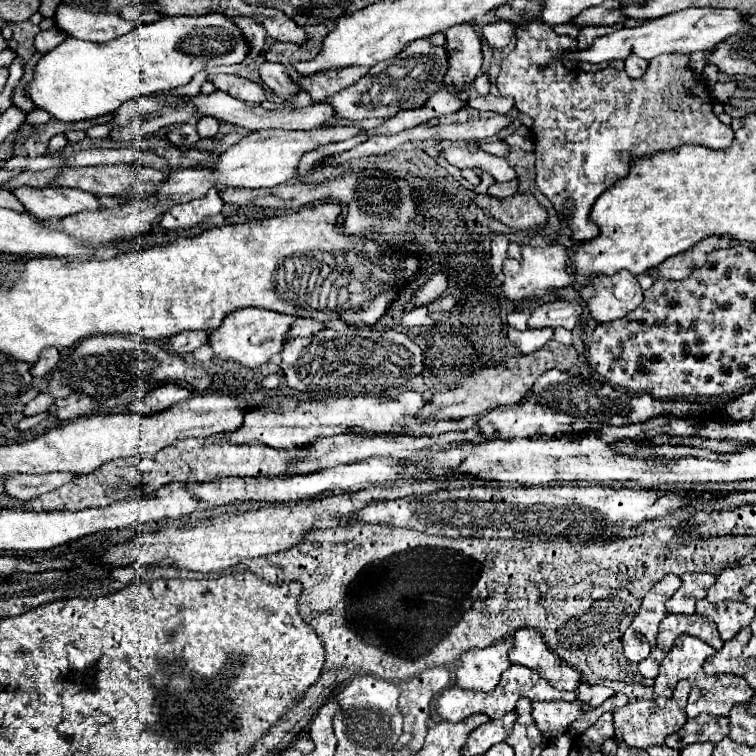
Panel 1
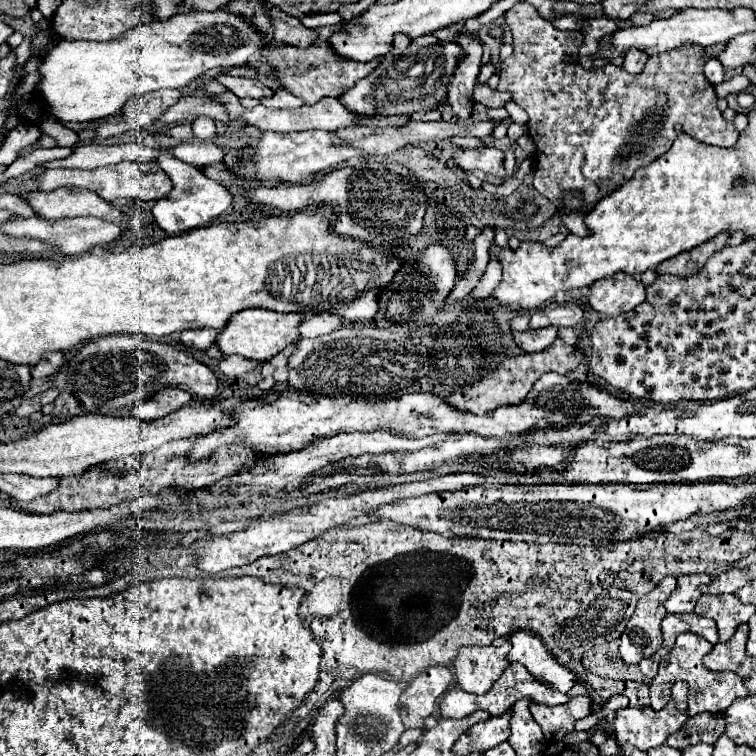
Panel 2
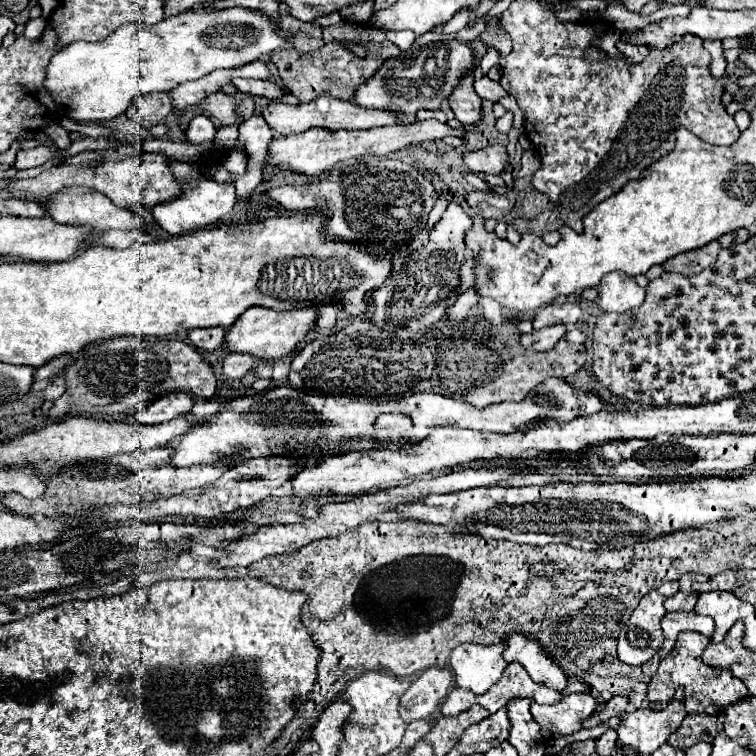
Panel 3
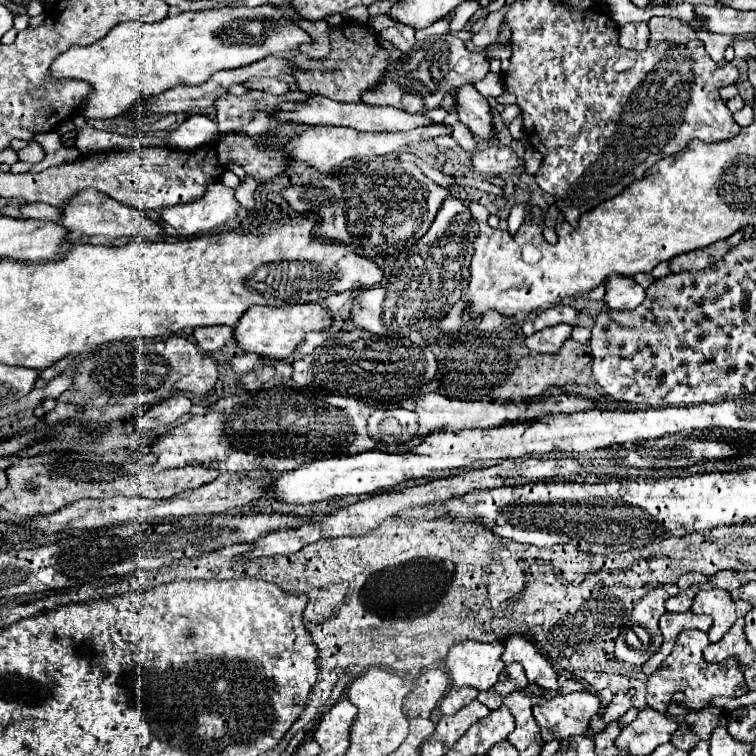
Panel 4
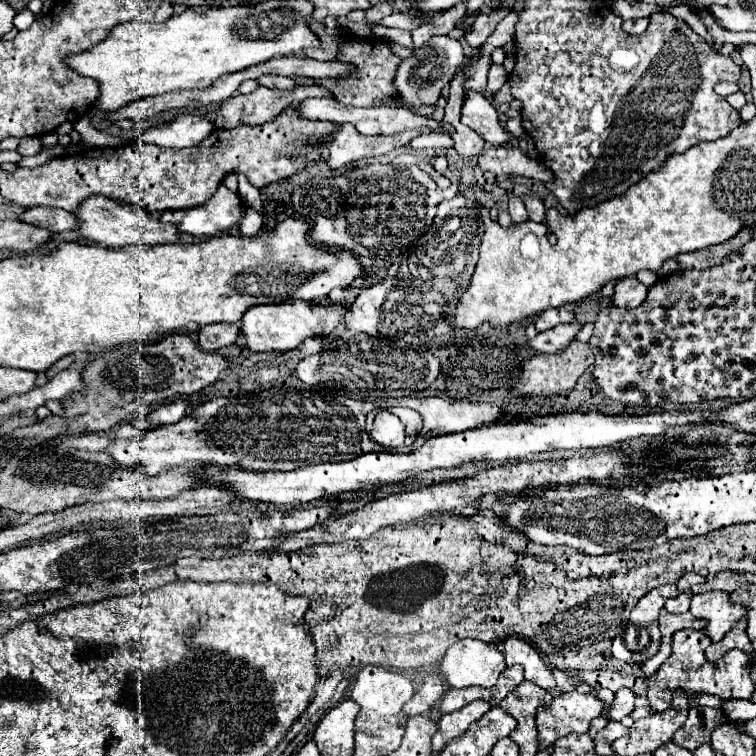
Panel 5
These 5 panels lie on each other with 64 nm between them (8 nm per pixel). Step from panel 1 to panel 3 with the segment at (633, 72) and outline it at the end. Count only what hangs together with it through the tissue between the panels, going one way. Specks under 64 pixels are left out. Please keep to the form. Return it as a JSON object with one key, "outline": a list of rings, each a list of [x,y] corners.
{"outline":[[[618,40],[616,48],[628,58],[628,64],[640,64],[640,60],[644,60],[648,56],[648,48],[646,46],[634,46],[634,44]]]}

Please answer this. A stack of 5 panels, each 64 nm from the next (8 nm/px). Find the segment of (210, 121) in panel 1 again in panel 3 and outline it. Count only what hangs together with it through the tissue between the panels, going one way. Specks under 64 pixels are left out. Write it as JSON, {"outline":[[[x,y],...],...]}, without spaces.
{"outline":[[[196,116],[188,130],[186,130],[186,142],[188,144],[204,144],[204,142],[212,142],[216,136],[216,128],[210,122],[210,118],[206,116]]]}

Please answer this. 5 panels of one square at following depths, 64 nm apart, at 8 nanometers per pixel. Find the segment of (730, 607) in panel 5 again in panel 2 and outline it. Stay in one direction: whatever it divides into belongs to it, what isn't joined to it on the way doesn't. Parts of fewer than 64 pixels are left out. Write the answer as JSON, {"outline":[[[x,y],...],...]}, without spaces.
{"outline":[[[702,594],[694,612],[698,616],[712,618],[718,624],[720,642],[726,642],[734,636],[740,624],[746,624],[750,620],[750,616],[754,614],[754,608],[750,604],[742,604],[732,594],[722,594],[722,596]]]}

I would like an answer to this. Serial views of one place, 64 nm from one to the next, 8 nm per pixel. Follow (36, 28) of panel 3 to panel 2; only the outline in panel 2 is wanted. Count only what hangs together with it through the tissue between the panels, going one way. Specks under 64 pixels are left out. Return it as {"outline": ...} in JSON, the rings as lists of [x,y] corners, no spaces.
{"outline":[[[24,38],[23,42],[16,48],[16,66],[23,64],[32,55],[32,41],[29,38]]]}

